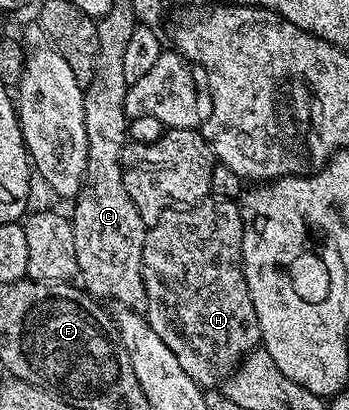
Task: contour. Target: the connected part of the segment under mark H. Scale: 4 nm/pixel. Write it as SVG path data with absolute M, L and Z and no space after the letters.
M208 197L200 203L180 206L178 209L163 211L156 223L150 224L145 237L145 245L141 249L141 273L143 274L143 284L145 285L145 318L147 323L169 345L169 350L173 352L173 357L181 364L181 369L193 377L193 381L204 389L210 387L218 388L230 376L233 368L238 364L244 355L256 350L260 346L261 336L259 334L259 322L257 321L257 309L253 297L249 297L249 285L243 272L243 218L239 212L239 203L234 199L217 199Z

